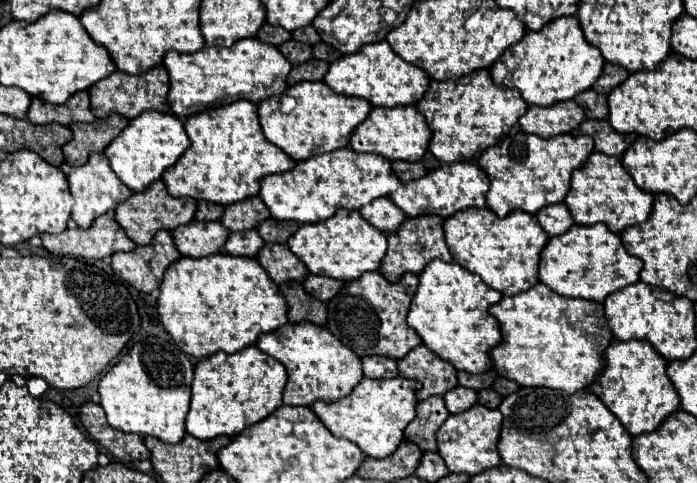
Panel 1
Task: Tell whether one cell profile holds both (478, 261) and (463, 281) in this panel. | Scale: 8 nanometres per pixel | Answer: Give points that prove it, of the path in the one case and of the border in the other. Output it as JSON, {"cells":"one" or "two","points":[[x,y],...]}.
{"cells":"two","points":[[453,261],[459,264],[459,266],[463,266],[465,270],[478,274],[485,281],[485,284],[488,284],[491,288],[504,295]]}

